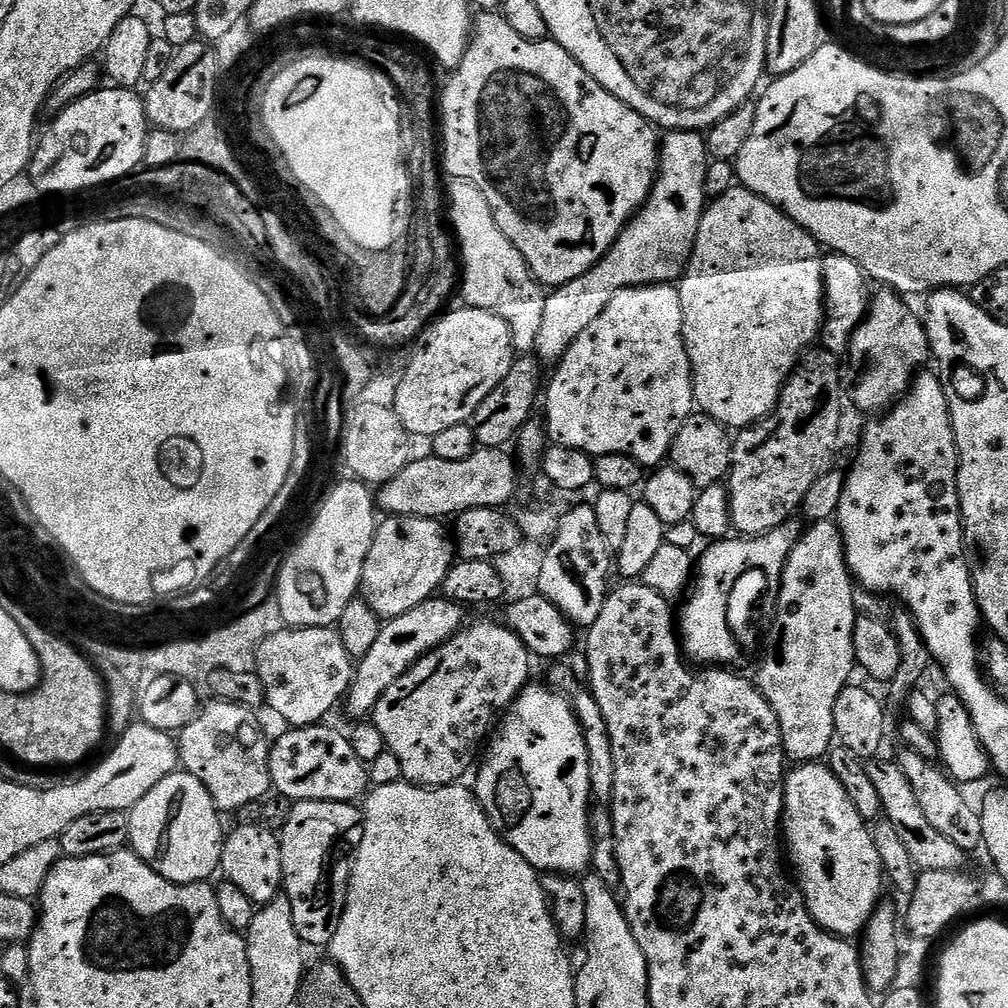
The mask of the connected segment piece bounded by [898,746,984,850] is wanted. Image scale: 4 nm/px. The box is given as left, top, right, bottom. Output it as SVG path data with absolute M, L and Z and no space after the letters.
M911 746L905 747L905 752L898 757L898 763L910 786L914 786L914 798L918 798L918 806L922 806L930 826L934 826L938 834L946 834L946 838L950 838L954 846L965 850L976 847L979 849L984 842L980 814L977 805L972 805L960 793L963 792L961 785L957 784L937 761L929 760L922 753L915 752Z

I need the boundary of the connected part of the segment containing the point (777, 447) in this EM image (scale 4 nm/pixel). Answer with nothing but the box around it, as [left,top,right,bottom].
[726,346,846,536]

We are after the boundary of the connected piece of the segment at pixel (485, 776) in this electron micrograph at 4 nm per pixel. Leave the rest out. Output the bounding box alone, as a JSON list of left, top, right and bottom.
[474,682,594,878]

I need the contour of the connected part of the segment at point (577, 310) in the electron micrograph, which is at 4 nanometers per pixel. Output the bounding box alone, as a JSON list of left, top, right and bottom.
[534,130,710,361]

